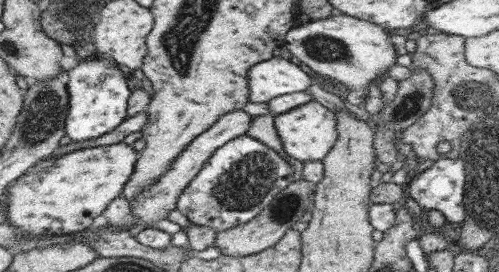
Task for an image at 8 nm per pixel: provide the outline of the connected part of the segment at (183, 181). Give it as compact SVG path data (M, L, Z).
M237 110L232 113L226 114L217 124L213 126L209 131L202 133L193 144L188 145L182 155L178 157L178 160L173 164L172 170L158 179L158 183L154 187L150 187L148 191L138 195L134 201L130 202L132 207L132 214L136 216L136 224L145 221L149 225L170 217L170 212L174 212L174 208L178 207L178 200L182 195L182 192L189 187L193 180L202 172L202 169L206 166L206 163L214 155L214 152L218 151L218 148L224 147L229 144L230 141L247 134L252 128L254 118L249 115L245 110Z

